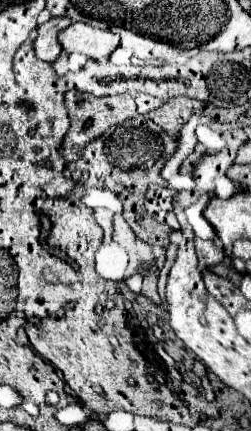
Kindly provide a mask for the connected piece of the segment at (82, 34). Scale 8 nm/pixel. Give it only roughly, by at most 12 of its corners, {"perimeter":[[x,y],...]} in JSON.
{"perimeter":[[84,22],[60,32],[66,52],[102,60],[120,36]]}

